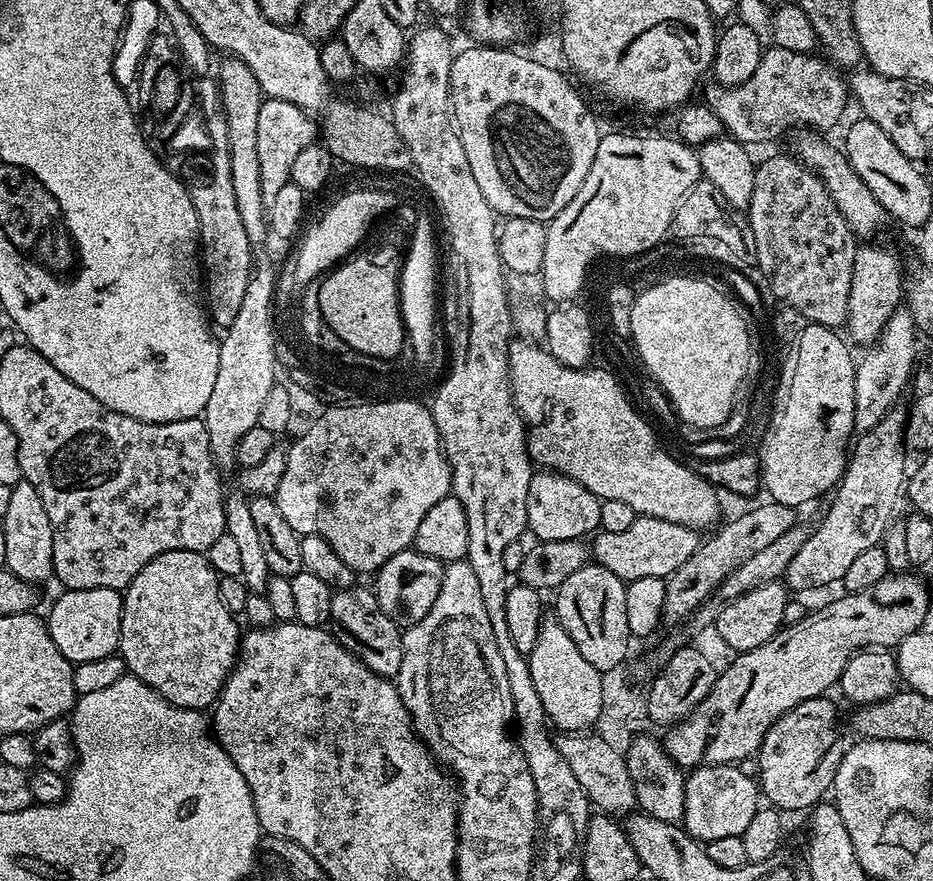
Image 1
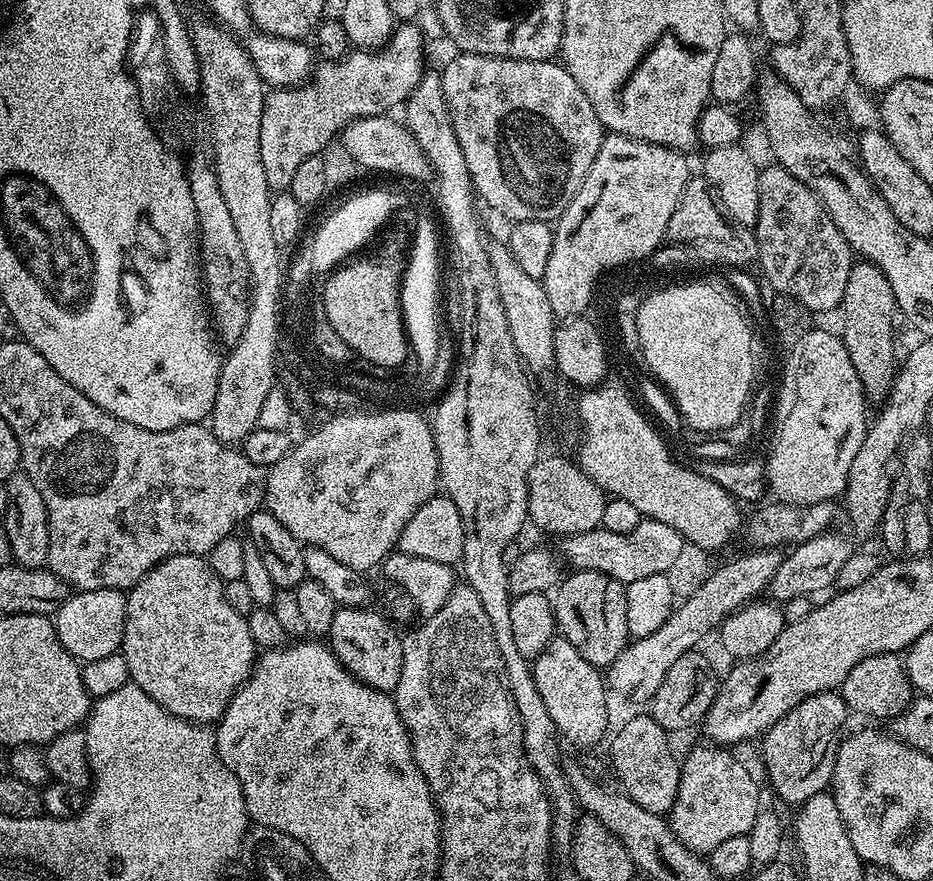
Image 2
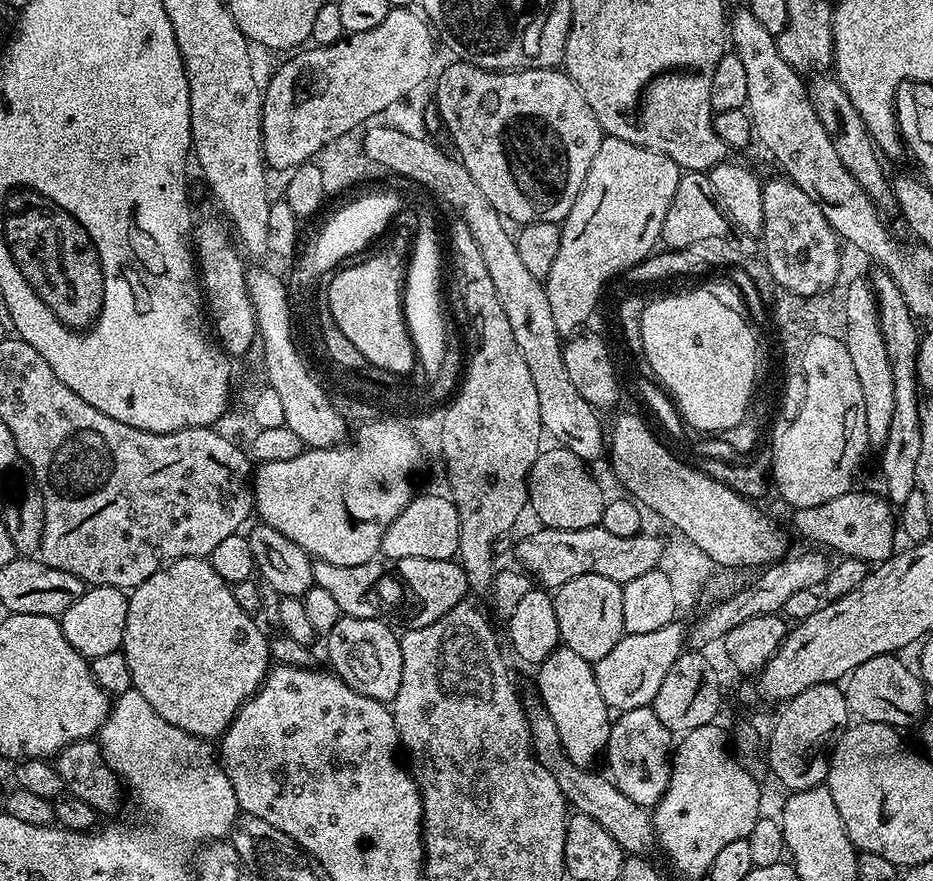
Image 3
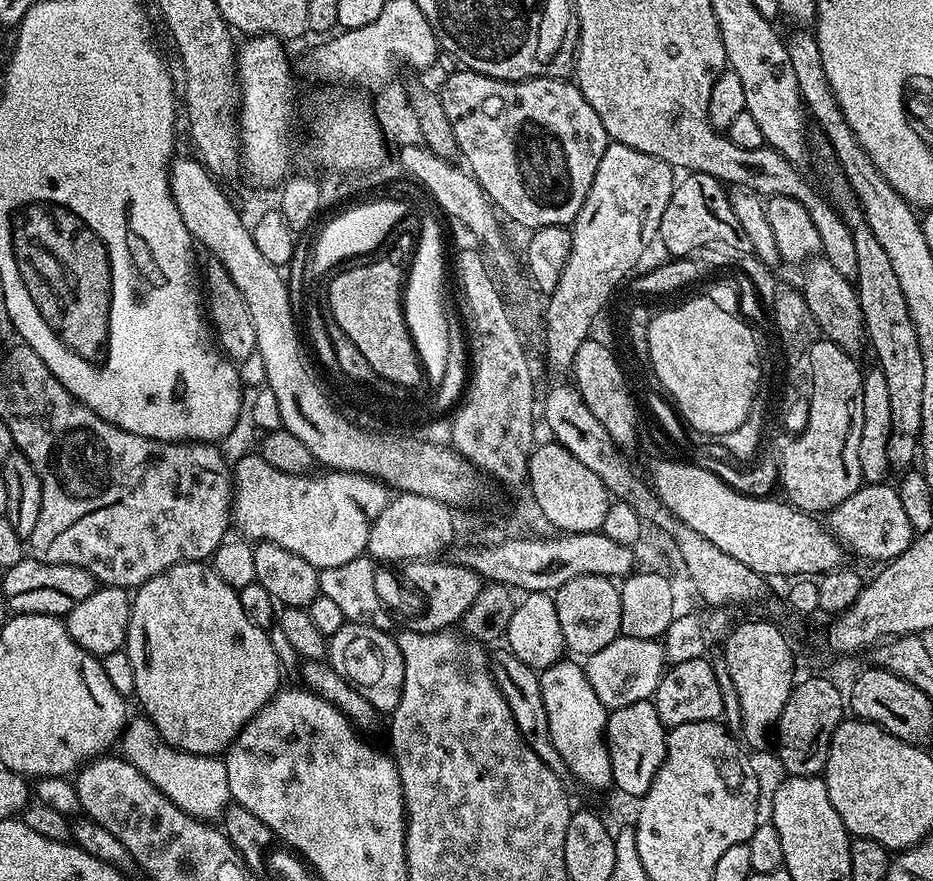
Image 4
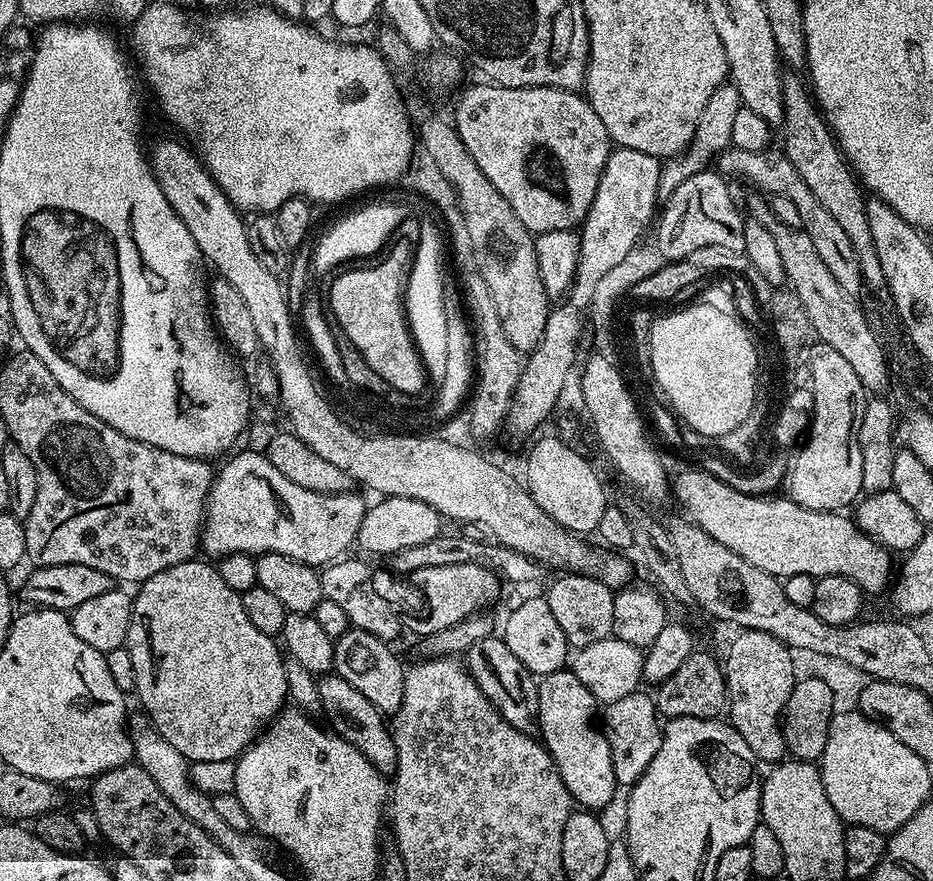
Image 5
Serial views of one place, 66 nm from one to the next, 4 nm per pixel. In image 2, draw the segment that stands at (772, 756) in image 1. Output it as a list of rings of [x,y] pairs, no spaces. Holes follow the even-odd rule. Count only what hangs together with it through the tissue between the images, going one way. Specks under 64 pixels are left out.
[[[839,691],[819,692],[807,696],[794,706],[781,720],[763,733],[764,768],[772,788],[788,804],[799,806],[825,791],[832,783],[832,771],[836,761],[844,723],[850,717],[848,703]]]

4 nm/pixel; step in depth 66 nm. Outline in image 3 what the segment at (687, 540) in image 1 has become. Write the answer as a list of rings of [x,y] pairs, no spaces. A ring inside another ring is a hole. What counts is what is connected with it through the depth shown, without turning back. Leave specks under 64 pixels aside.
[[[537,527],[533,536],[524,536],[516,544],[516,556],[523,571],[540,580],[545,589],[555,590],[582,574],[600,574],[621,586],[641,574],[653,572],[664,552],[663,539],[641,532],[630,538],[617,537],[604,527],[584,527],[582,530]]]

